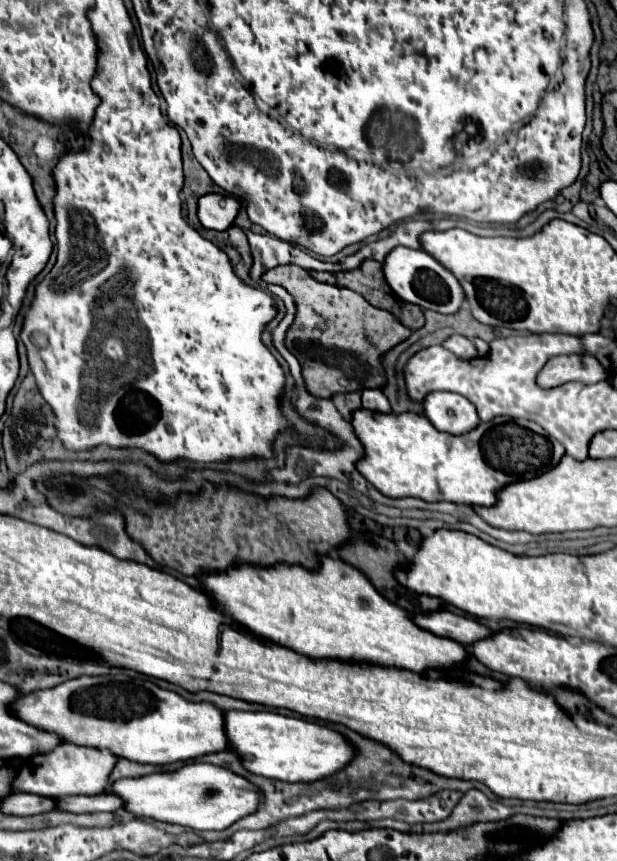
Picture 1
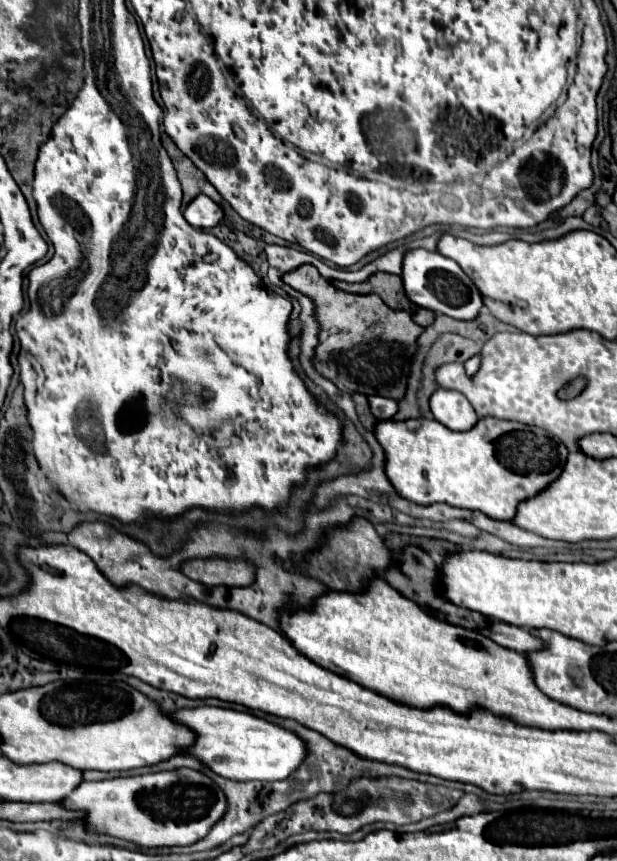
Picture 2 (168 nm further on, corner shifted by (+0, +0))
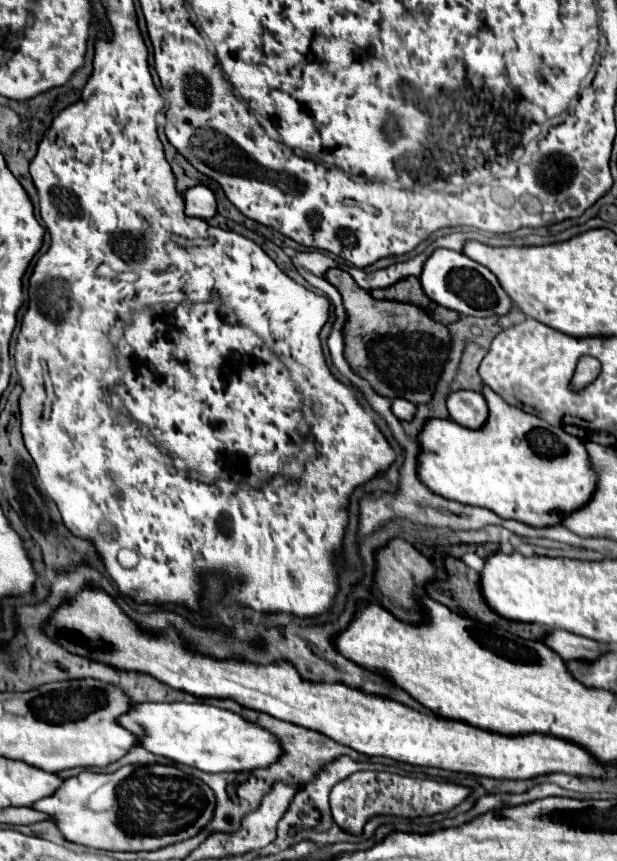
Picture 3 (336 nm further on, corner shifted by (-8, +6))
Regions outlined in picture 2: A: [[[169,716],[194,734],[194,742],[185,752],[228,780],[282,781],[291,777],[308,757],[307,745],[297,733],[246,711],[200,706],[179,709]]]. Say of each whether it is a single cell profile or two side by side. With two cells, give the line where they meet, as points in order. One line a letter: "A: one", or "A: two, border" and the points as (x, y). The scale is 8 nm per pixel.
A: one

